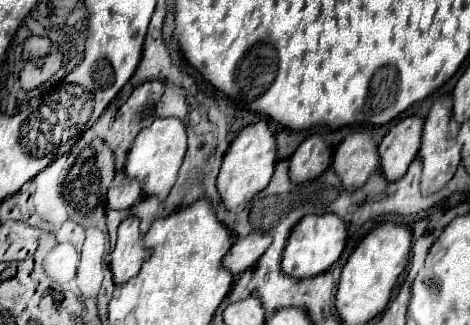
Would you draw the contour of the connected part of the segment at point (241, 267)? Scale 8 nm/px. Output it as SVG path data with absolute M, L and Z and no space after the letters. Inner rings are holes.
M252 232L244 238L238 238L228 254L224 256L224 268L228 268L232 274L242 274L244 270L252 268L262 252L272 244L272 234L258 234Z

